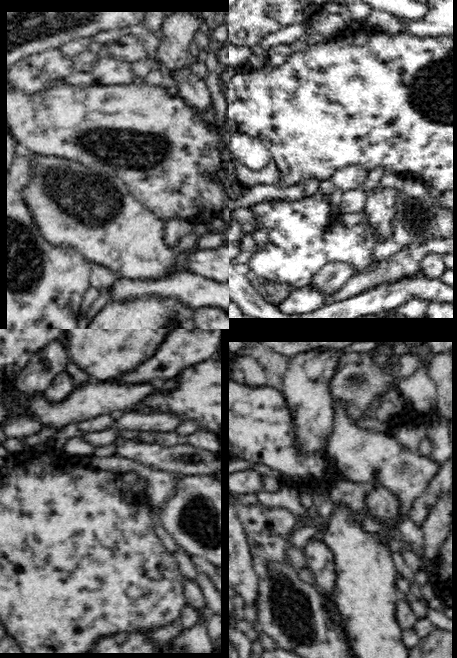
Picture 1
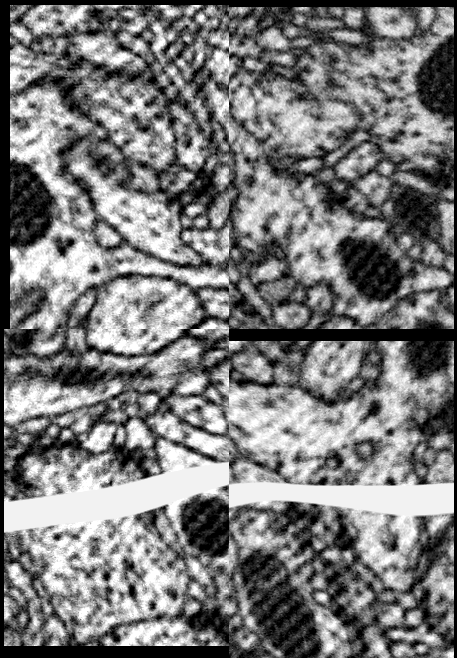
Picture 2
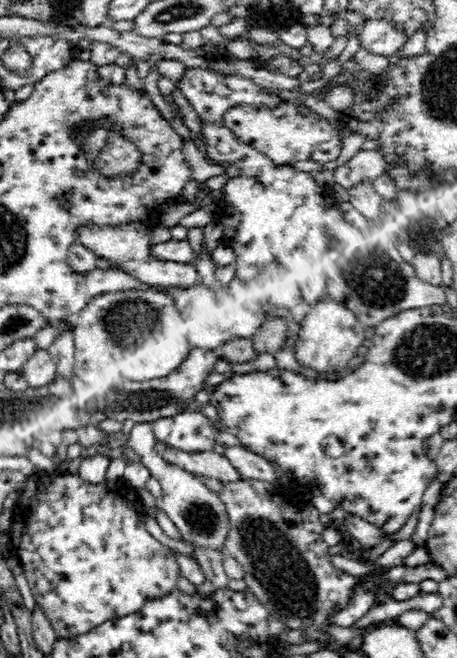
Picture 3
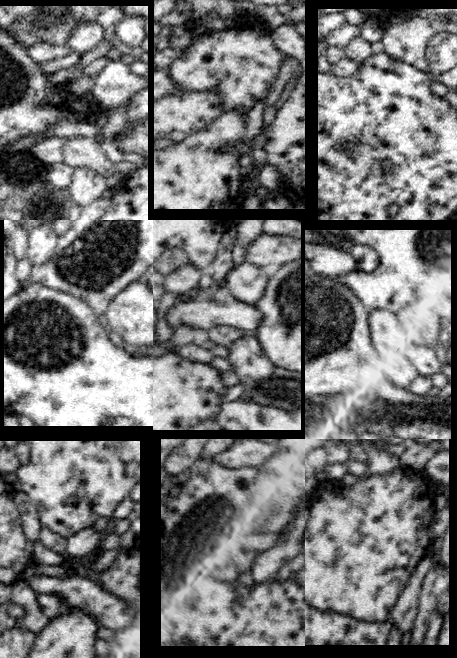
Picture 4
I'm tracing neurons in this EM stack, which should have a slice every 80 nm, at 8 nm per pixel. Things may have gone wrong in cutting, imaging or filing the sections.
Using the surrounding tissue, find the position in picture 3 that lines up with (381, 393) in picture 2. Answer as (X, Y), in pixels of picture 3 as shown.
(381, 382)

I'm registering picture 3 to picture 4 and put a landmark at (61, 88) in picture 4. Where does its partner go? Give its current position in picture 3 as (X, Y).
(393, 92)

